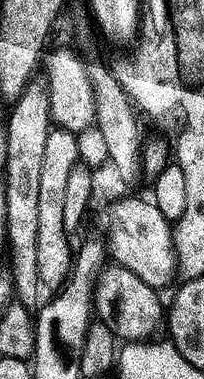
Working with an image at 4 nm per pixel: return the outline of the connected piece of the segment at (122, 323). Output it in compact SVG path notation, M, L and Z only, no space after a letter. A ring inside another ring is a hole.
M111 264L99 276L95 287L94 311L98 321L104 322L111 329L118 341L123 344L143 344L154 339L159 330L159 325L165 322L165 302L141 276L133 276L124 266Z

